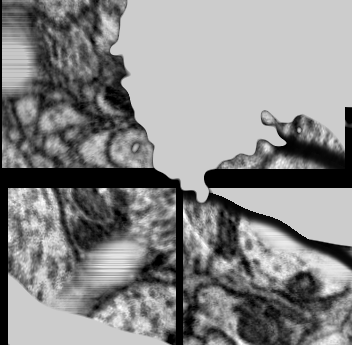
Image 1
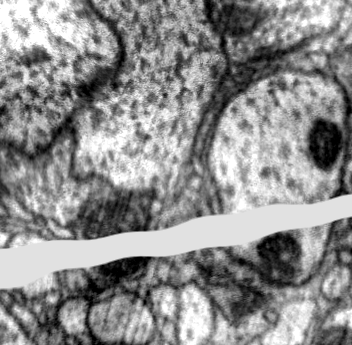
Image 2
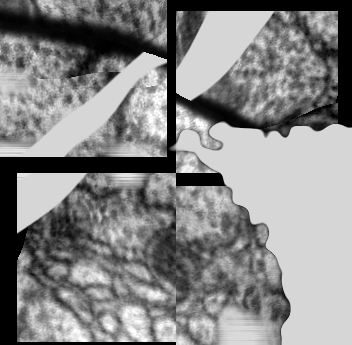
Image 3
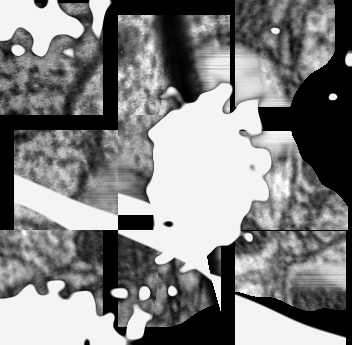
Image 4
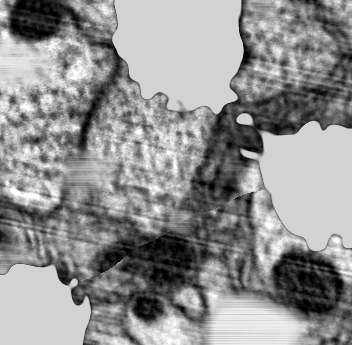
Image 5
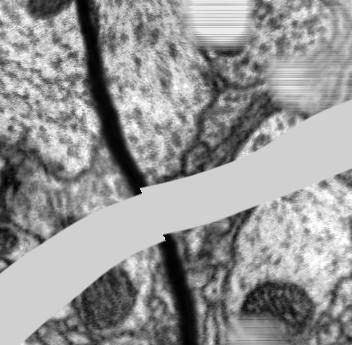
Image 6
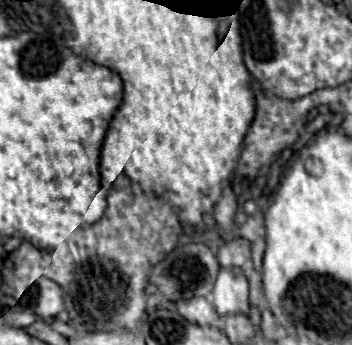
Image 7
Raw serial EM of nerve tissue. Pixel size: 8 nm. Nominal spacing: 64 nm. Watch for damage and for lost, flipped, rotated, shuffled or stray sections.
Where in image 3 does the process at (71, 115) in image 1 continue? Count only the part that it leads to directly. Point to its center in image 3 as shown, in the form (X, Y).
(85, 272)

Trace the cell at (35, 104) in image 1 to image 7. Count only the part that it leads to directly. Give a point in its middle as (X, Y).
(17, 321)

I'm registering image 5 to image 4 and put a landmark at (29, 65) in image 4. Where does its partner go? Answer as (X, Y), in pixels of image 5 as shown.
(56, 87)

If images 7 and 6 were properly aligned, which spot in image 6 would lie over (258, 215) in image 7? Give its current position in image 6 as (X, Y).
(231, 236)

